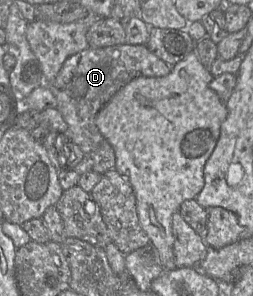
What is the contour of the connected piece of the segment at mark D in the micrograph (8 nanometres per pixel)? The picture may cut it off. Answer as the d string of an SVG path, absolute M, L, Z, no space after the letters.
M122 44L91 48L66 59L58 75L51 82L44 82L57 100L57 109L68 125L68 135L84 154L94 161L93 171L104 174L116 165L111 144L99 131L95 118L100 109L123 86L136 77L164 77L172 66L153 54L146 45Z

